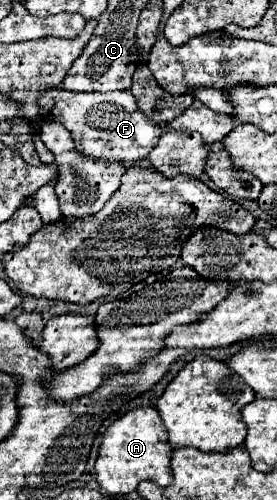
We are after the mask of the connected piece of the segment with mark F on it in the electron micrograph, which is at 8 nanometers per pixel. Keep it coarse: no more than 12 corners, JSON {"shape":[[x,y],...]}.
{"shape":[[130,91],[40,97],[90,159],[134,165],[162,129]]}

